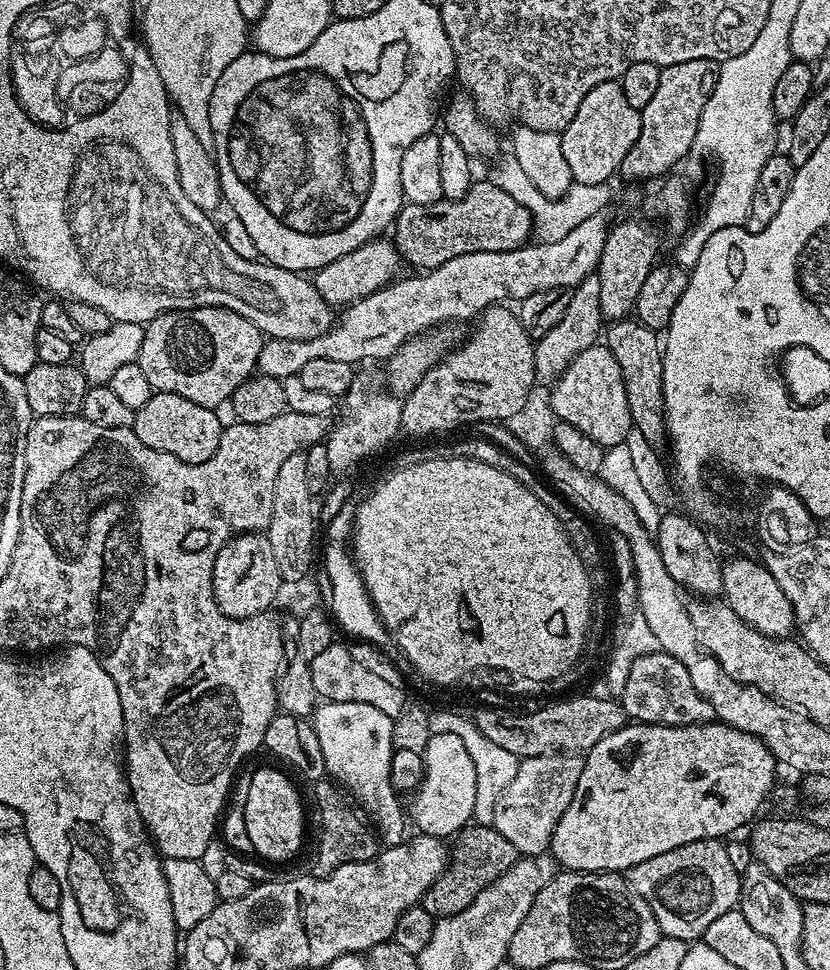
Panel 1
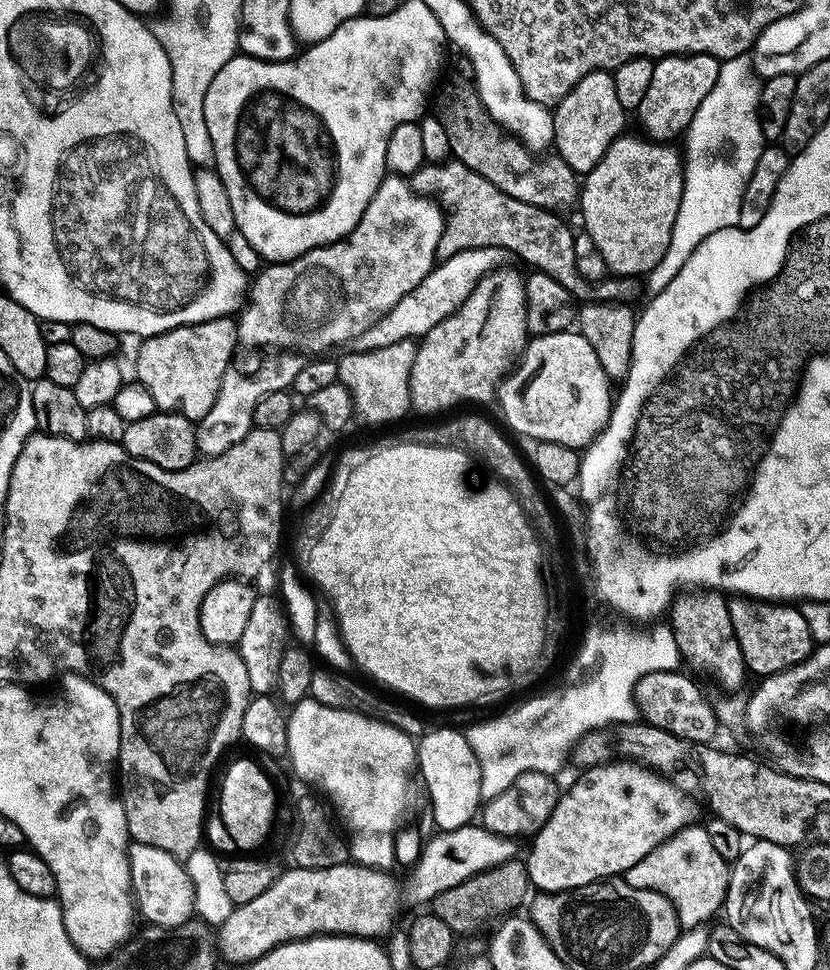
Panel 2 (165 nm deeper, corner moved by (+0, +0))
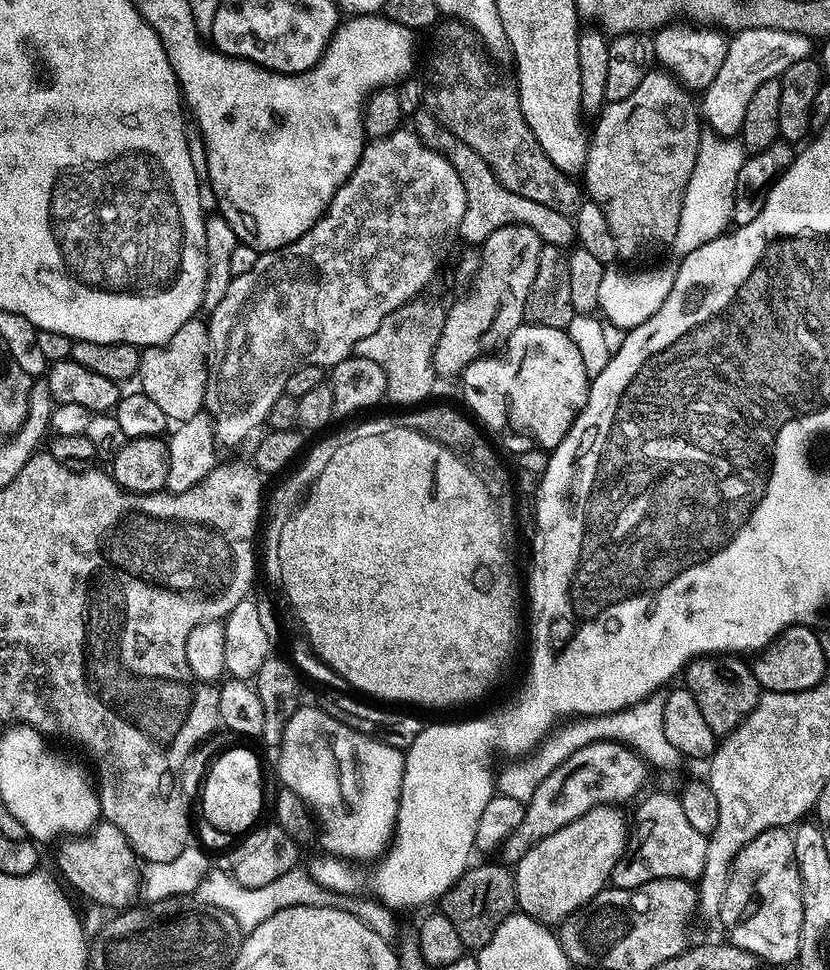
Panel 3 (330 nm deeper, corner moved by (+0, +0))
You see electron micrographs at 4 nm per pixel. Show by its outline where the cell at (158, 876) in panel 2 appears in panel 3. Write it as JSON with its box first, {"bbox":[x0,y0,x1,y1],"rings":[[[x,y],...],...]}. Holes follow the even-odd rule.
{"bbox":[56,822,142,910],"rings":[[[100,822],[91,832],[64,843],[56,856],[56,864],[69,889],[77,888],[86,899],[97,900],[111,910],[124,910],[137,903],[136,895],[139,897],[142,892],[142,864],[118,826]]]}

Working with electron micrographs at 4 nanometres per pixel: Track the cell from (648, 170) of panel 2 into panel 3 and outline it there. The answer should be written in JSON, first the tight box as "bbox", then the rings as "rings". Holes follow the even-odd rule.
{"bbox":[582,70,702,261],"rings":[[[654,70],[650,74],[646,74],[646,78],[642,78],[641,85],[634,90],[634,94],[630,94],[630,98],[622,98],[622,102],[614,102],[613,104],[605,103],[595,117],[595,120],[597,119],[596,129],[593,130],[592,128],[590,132],[588,156],[582,169],[582,177],[584,176],[582,184],[586,189],[587,199],[593,200],[602,210],[602,214],[606,218],[606,226],[610,226],[610,234],[614,238],[616,255],[621,261],[632,260],[635,256],[652,256],[655,252],[665,251],[667,253],[674,242],[674,234],[678,234],[682,202],[684,201],[684,188],[690,182],[690,174],[694,174],[694,162],[698,158],[702,131],[702,116],[698,111],[697,101],[695,104],[692,100],[695,100],[693,93],[684,89],[673,76],[668,75],[663,70]]]}

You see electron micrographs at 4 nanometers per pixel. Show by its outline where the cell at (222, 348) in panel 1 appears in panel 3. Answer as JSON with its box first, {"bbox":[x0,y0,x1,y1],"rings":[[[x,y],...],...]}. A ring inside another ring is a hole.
{"bbox":[138,318,211,422],"rings":[[[200,318],[186,321],[182,330],[178,330],[178,334],[174,334],[167,342],[153,344],[141,351],[138,373],[139,391],[145,392],[161,408],[162,414],[168,416],[169,421],[183,422],[201,415],[211,351],[207,323]]]}

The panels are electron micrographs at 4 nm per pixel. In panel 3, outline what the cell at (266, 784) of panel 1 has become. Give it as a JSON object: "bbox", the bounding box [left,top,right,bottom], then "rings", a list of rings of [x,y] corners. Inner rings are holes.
{"bbox":[200,748,264,837],"rings":[[[228,748],[208,768],[204,789],[200,792],[200,808],[204,816],[220,832],[239,837],[257,827],[260,811],[264,808],[264,776],[260,773],[260,760],[248,748]]]}

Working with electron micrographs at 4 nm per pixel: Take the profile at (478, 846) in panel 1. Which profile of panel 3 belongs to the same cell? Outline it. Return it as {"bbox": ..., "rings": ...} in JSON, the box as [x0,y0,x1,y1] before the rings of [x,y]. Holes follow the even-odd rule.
{"bbox":[438,863,517,950],"rings":[[[503,863],[480,864],[469,867],[461,874],[458,882],[450,886],[450,890],[438,901],[439,911],[444,913],[450,922],[454,922],[458,935],[462,937],[465,949],[478,950],[494,938],[494,930],[502,926],[507,916],[517,911],[516,877],[511,867]]]}

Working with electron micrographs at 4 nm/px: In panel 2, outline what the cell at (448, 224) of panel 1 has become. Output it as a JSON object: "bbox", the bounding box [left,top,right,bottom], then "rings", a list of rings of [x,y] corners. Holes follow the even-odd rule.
{"bbox":[410,158,597,302],"rings":[[[449,158],[443,162],[425,163],[412,173],[410,182],[415,190],[434,197],[444,210],[444,229],[438,238],[437,261],[454,258],[462,250],[479,248],[503,248],[505,253],[521,256],[535,271],[550,274],[554,282],[566,286],[573,300],[587,302],[594,300],[593,291],[597,285],[578,270],[574,262],[573,229],[568,229],[567,219],[545,208],[530,206],[530,202],[518,202],[510,194],[502,194],[494,182],[486,182],[482,174],[474,174],[470,166]]]}

